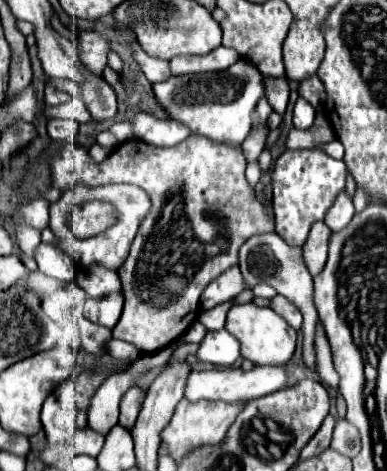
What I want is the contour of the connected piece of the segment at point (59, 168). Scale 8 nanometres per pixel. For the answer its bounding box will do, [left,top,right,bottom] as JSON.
[50,135,274,355]

